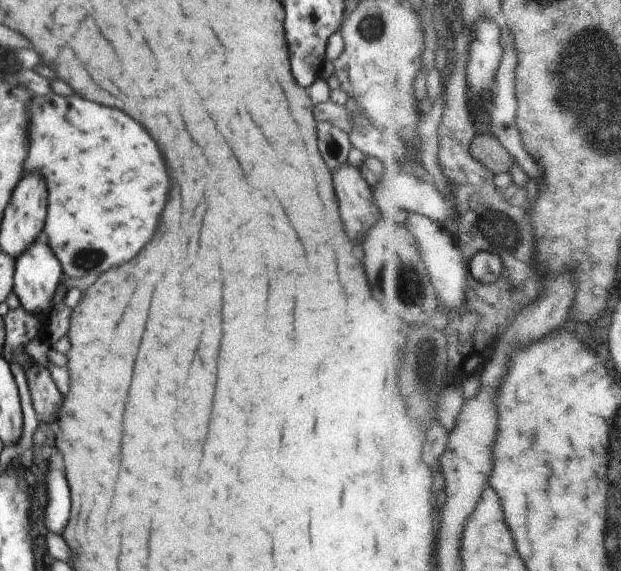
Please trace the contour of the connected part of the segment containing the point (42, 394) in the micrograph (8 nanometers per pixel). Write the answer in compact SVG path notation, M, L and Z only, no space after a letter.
M35 360L25 364L27 385L31 391L35 413L41 416L41 422L45 422L45 424L55 422L57 414L59 414L59 406L63 402L63 396L56 388L47 368Z

